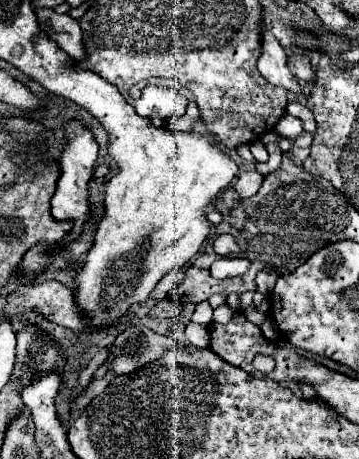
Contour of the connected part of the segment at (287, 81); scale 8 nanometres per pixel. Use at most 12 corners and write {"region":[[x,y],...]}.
{"region":[[264,29],[258,71],[268,83],[284,87],[298,101],[306,99],[286,67],[278,39]]}

